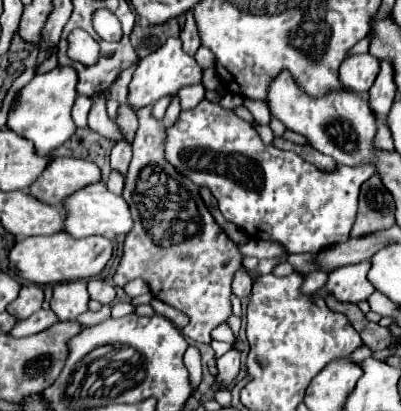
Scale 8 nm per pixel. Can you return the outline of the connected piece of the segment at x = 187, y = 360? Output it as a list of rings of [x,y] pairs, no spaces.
[[[192,343],[189,344],[185,351],[183,361],[189,372],[189,378],[194,387],[194,391],[196,391],[201,383],[203,374],[200,351]]]

